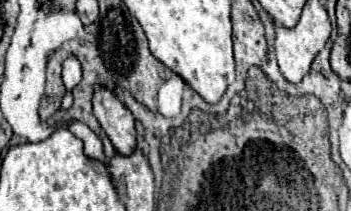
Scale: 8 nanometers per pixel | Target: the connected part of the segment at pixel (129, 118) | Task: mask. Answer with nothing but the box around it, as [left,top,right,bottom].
[93,88,137,156]

